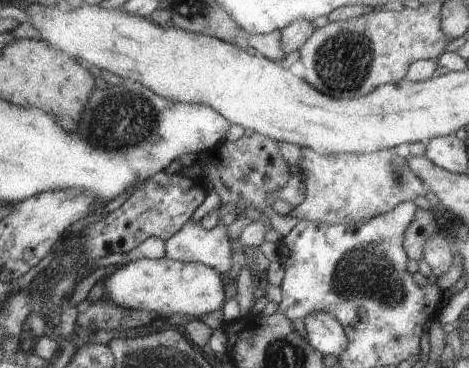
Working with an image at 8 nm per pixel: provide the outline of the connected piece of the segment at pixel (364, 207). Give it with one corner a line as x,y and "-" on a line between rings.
308,146
303,147
301,163
301,177
305,184
304,200
289,213
299,220
316,221
337,224
364,224
381,214
389,213
398,205
406,201
413,201
418,196
425,196
428,192
425,182
412,170
407,161
396,153
396,148
382,149
368,154
340,153
323,155

